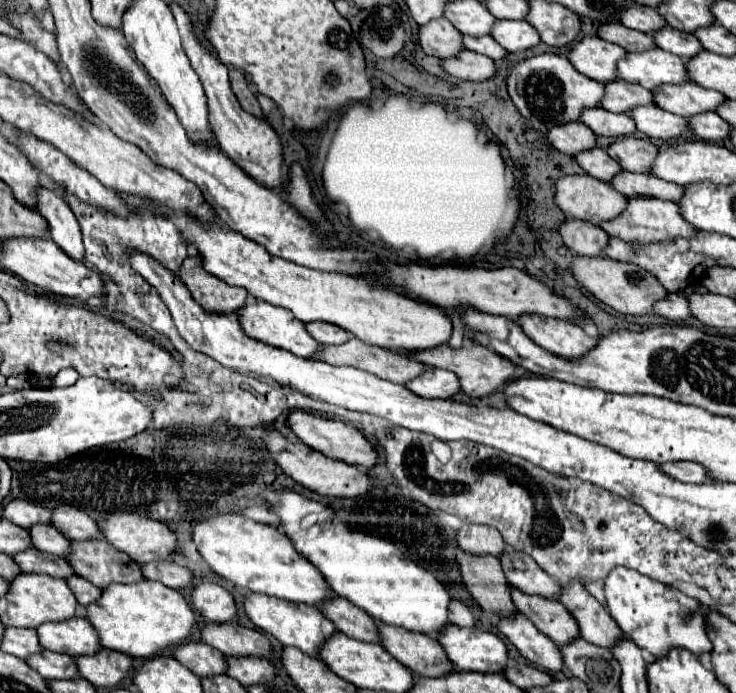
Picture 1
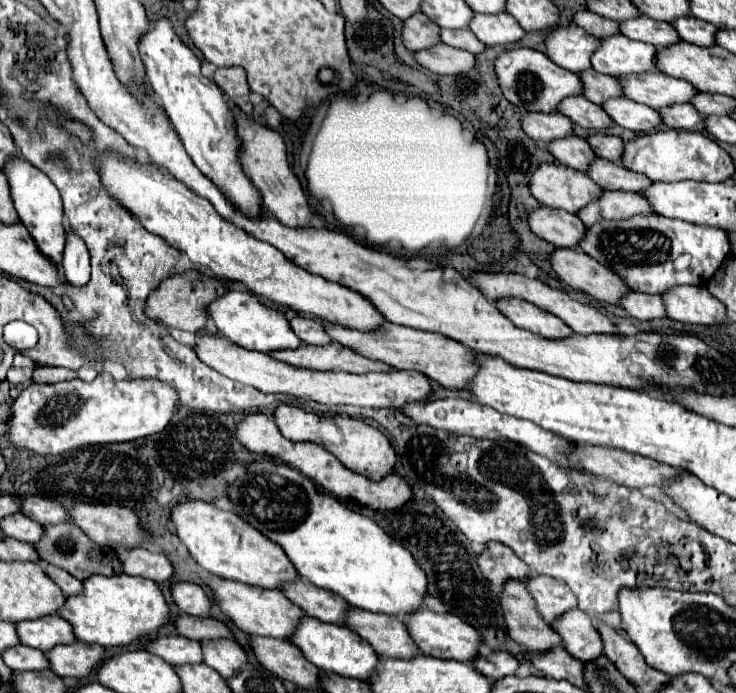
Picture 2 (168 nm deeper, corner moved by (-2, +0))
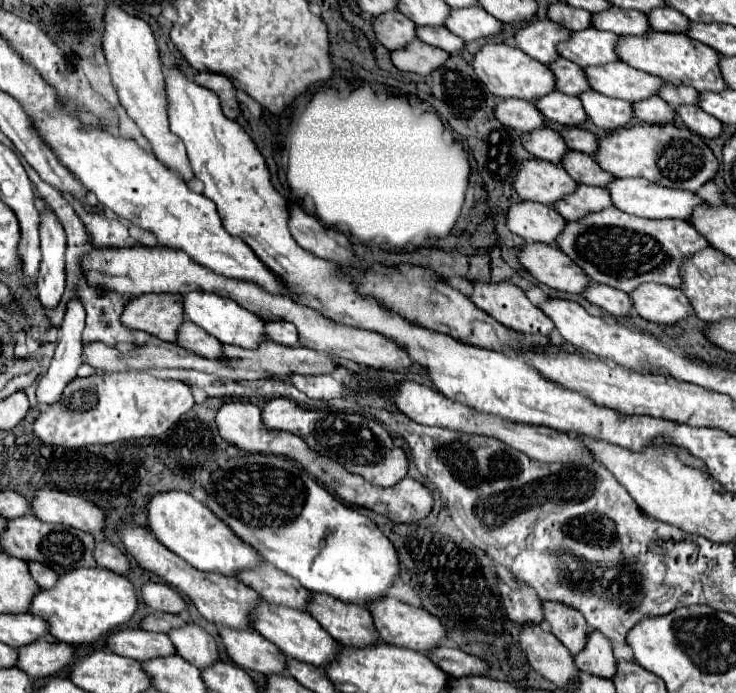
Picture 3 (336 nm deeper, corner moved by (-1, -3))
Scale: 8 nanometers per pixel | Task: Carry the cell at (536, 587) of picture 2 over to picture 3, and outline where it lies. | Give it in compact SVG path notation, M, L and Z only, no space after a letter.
M543 603L543 613L551 633L571 651L571 655L577 655L589 637L589 627L583 621L583 615L559 603Z

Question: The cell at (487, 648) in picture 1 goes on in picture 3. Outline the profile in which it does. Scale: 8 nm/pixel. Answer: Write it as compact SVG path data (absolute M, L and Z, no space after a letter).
M379 597L379 601L371 601L367 605L371 617L373 617L373 625L379 633L379 641L383 643L389 643L389 645L397 645L397 647L407 647L407 649L413 649L413 651L419 651L419 653L425 653L427 649L433 649L437 647L439 639L445 637L445 629L443 629L443 623L429 615L425 609L421 607L415 607L415 605L409 605L409 603L403 603L399 599L393 599L393 597Z

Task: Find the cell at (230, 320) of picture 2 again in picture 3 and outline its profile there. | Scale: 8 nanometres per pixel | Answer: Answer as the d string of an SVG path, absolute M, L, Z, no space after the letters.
M191 291L191 293L183 295L183 311L185 311L185 317L191 317L191 321L195 325L203 327L209 335L217 337L221 343L251 349L255 345L255 341L265 339L263 337L263 325L265 323L259 317L253 317L253 313L249 313L247 309L243 309L241 305L237 305L235 301L231 301L227 297Z

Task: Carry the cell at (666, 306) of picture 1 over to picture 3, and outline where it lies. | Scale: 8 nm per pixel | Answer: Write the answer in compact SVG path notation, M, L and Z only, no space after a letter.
M589 283L581 293L589 303L599 305L611 315L631 315L631 305L627 301L627 293L619 293L619 289L611 289L609 285Z

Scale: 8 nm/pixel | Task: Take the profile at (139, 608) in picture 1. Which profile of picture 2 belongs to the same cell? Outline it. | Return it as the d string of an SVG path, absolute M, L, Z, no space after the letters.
M94 576L84 580L84 592L78 596L68 596L66 604L58 612L66 618L80 642L100 644L104 648L130 646L132 642L150 638L160 628L170 624L170 606L154 580L140 576Z

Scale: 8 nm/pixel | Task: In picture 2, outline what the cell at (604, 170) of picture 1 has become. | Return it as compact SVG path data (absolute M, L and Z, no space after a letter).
M568 136L568 138L556 140L556 142L548 144L548 150L564 166L570 166L570 168L580 170L580 172L586 172L590 168L590 164L598 158L594 154L592 146L588 146L588 142L584 138L578 138L578 136Z

